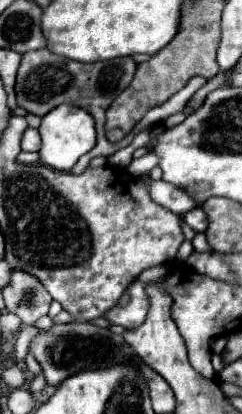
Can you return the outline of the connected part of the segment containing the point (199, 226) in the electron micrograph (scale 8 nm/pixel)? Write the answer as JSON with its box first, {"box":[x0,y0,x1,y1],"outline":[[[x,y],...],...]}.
{"box":[184,206,208,232],"outline":[[[198,206],[198,208],[194,208],[194,210],[190,210],[190,212],[186,212],[184,214],[184,222],[190,226],[190,228],[194,228],[196,232],[204,232],[206,228],[208,228],[208,218],[204,216],[204,210]]]}

